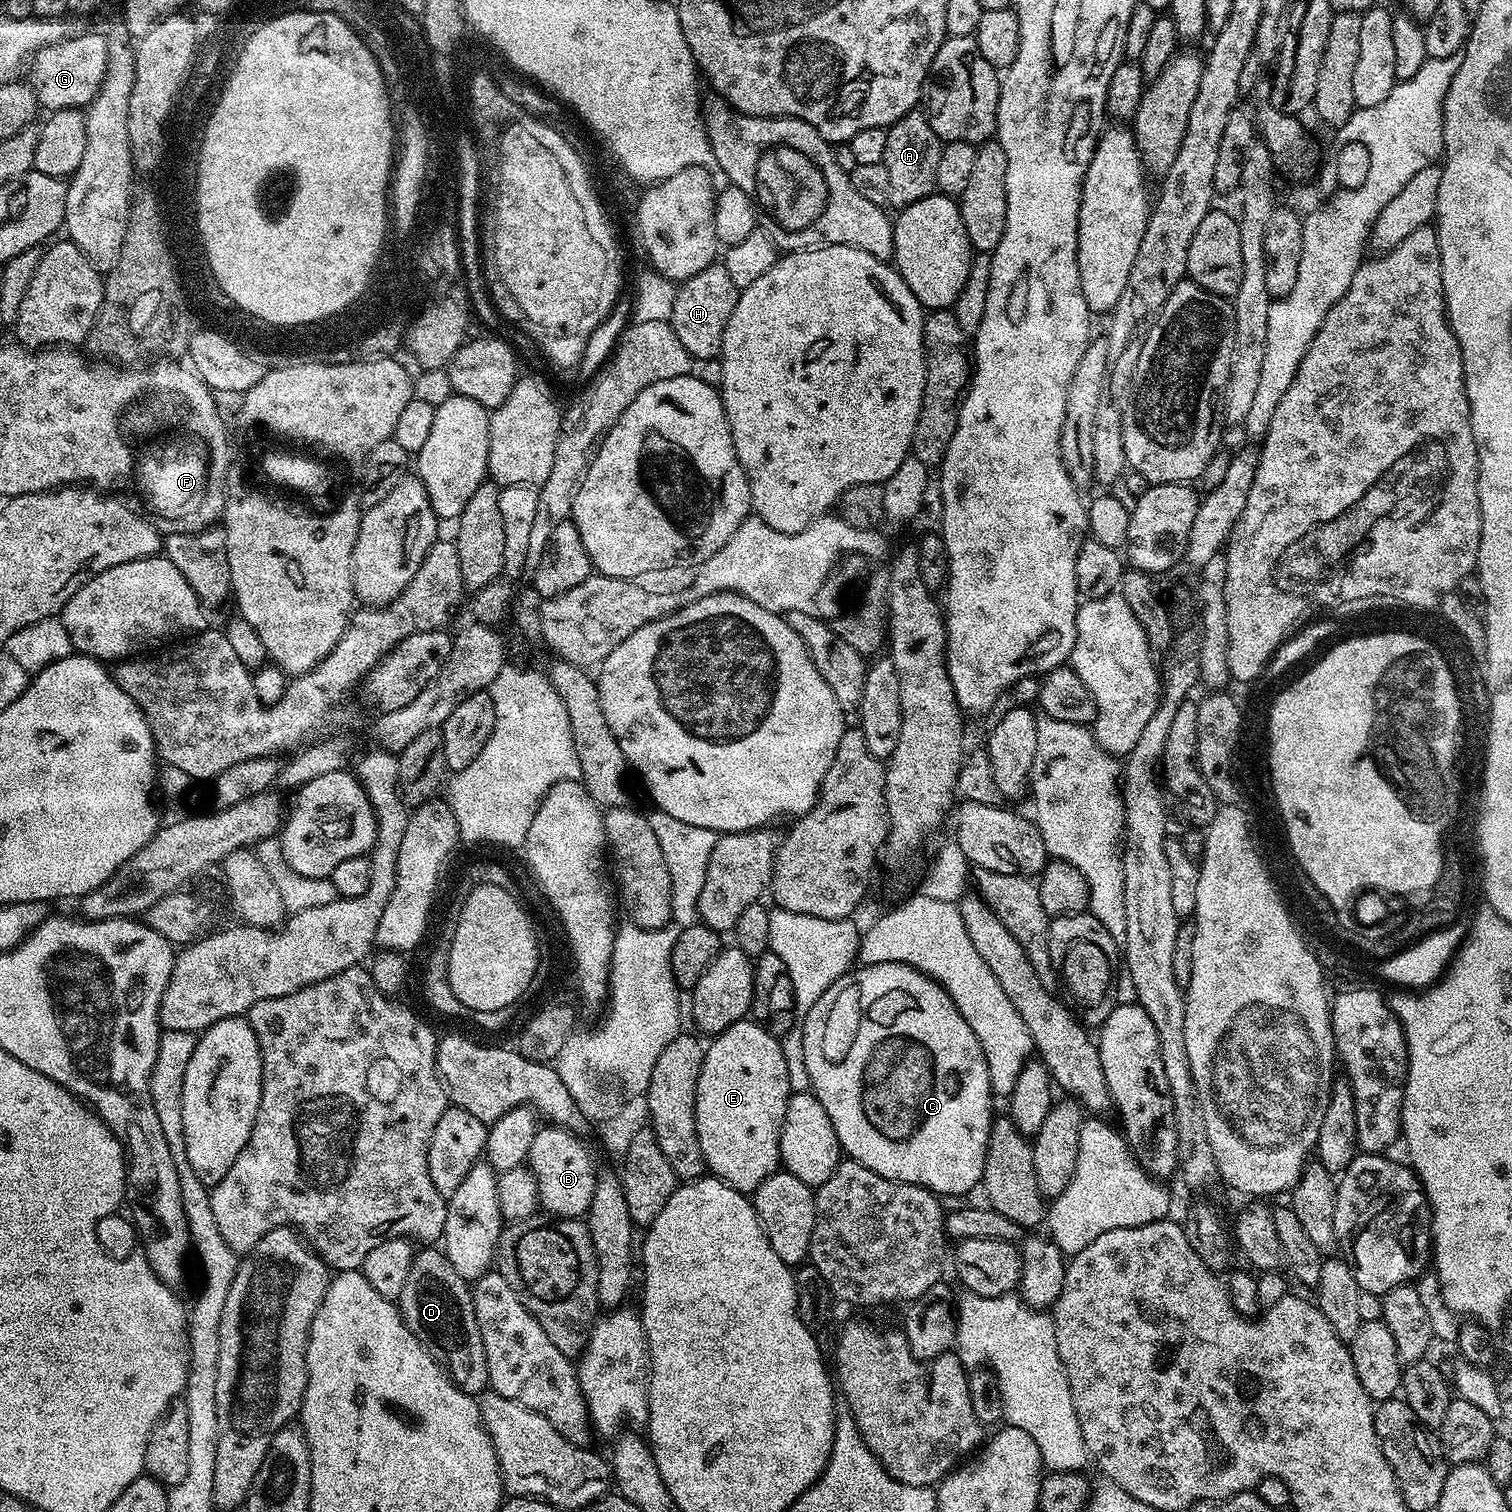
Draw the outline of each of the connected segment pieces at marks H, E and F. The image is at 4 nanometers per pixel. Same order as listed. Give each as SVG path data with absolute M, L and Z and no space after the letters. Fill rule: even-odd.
M713 262L706 270L692 275L677 287L669 325L694 360L711 360L719 355L722 334L725 332L726 322L729 321L734 306L737 305L739 293L740 290L731 281L730 274L718 262Z
M751 1018L739 1020L724 1032L715 1033L704 1049L702 1070L696 1091L696 1129L707 1171L732 1188L751 1194L780 1164L780 1131L788 1105L790 1089L786 1078L784 1045Z
M198 434L165 440L165 444L149 443L144 457L135 461L134 480L140 483L140 496L157 521L165 520L173 529L189 534L201 531L209 527L202 517L208 509L208 492L212 492L210 450L201 445Z

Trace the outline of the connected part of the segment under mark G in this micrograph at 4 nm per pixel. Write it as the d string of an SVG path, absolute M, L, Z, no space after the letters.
M88 32L85 36L74 36L62 39L57 44L48 44L42 50L38 50L30 61L28 76L26 72L26 80L34 90L37 105L41 109L48 108L49 113L63 108L83 109L91 104L106 74L108 36L104 34L99 36L96 32Z

